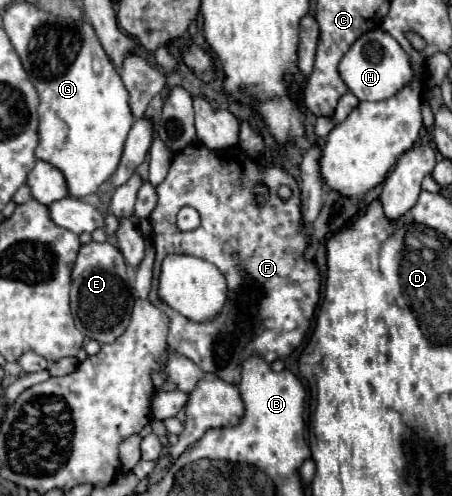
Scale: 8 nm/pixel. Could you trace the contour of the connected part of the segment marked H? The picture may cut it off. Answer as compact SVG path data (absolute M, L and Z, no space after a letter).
M374 29L364 33L354 41L350 51L340 61L340 75L344 83L350 87L350 91L360 101L382 101L392 95L396 95L402 87L410 85L418 73L412 67L410 55L400 47L400 43L386 31Z

